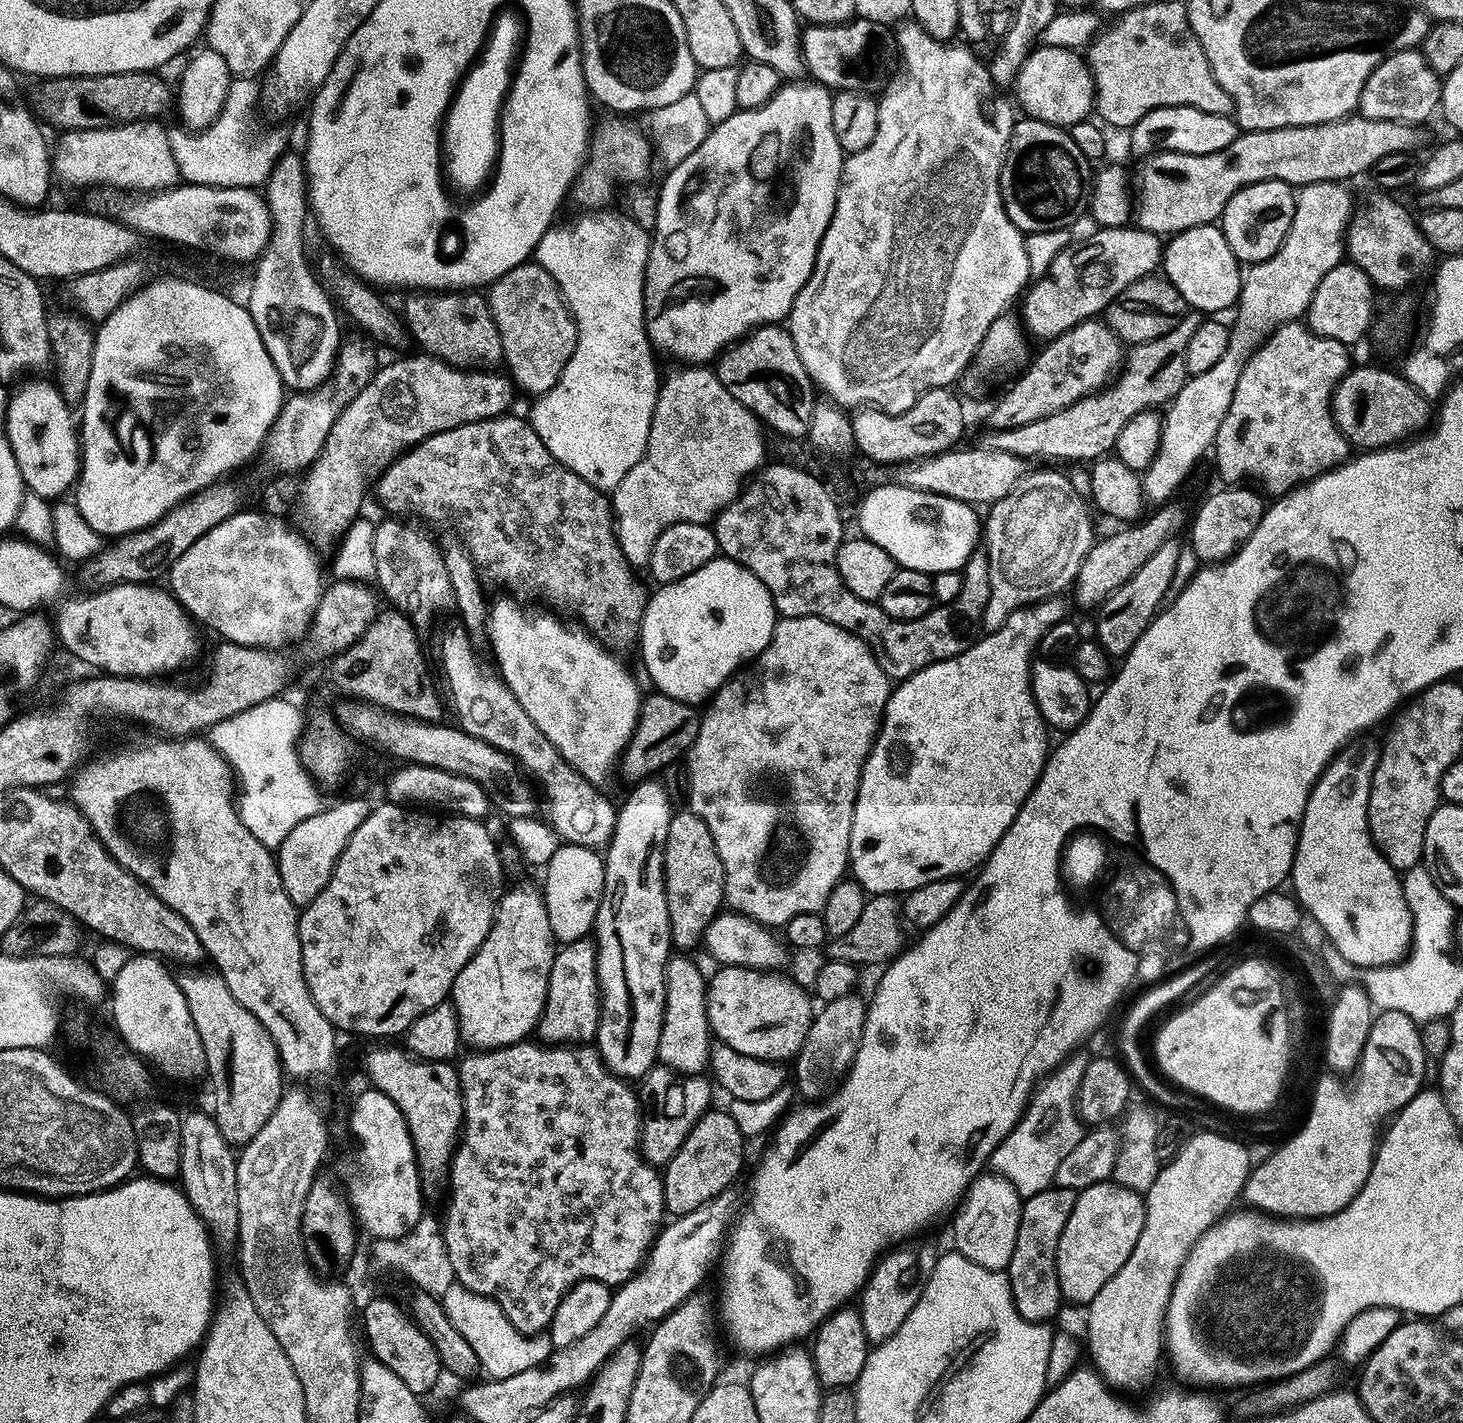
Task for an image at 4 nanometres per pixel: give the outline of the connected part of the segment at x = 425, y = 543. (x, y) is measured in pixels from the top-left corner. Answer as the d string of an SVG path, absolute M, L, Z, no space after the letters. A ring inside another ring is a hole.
M396 520L378 522L374 538L375 581L397 611L410 617L417 627L430 622L426 604L450 604L453 594L441 547L418 529Z

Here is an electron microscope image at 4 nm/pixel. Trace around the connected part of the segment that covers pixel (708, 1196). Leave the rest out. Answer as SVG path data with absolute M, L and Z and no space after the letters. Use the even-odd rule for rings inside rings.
M728 1110L716 1111L704 1113L694 1130L690 1130L686 1142L682 1142L678 1154L674 1154L672 1161L663 1169L664 1206L669 1217L690 1214L735 1185L736 1175L744 1164L746 1137L739 1132Z

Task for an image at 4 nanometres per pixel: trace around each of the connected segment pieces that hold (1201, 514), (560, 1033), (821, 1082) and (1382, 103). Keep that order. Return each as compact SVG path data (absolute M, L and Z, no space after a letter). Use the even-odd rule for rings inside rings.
M1220 486L1200 504L1196 517L1191 517L1192 552L1205 565L1218 564L1229 560L1238 549L1254 534L1258 522L1264 517L1266 500L1259 491L1251 492L1248 486Z
M575 940L563 945L550 966L546 1002L538 1025L539 1039L545 1044L586 1044L595 1041L599 1026L600 984L596 965L596 941Z
M851 992L846 994L846 998L834 998L834 1002L824 1004L823 1007L813 1015L812 1025L806 1034L806 1042L802 1042L800 1052L794 1057L794 1065L796 1064L796 1078L794 1078L795 1091L805 1101L816 1102L821 1098L833 1093L840 1086L841 1080L848 1075L852 1068L853 1062L860 1049L862 1042L862 1030L866 1022L866 1014L868 1013L868 1004L860 997L860 994Z
M1407 48L1401 52L1390 52L1384 57L1384 61L1375 68L1366 78L1366 86L1360 95L1359 115L1371 120L1401 120L1403 124L1420 126L1420 123L1433 111L1440 107L1441 77L1424 61L1423 51L1416 48Z

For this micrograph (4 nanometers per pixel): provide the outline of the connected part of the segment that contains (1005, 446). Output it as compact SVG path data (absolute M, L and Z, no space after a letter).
M1192 310L1185 314L1178 326L1174 326L1174 330L1145 344L1131 345L1118 375L1107 386L1058 410L1058 414L1050 414L1046 418L1038 418L1038 422L995 433L991 437L993 440L990 440L991 447L1006 454L1025 458L1041 456L1044 460L1091 462L1109 455L1116 447L1118 434L1122 434L1122 426L1126 426L1134 414L1159 409L1171 402L1178 390L1182 390L1186 379L1186 346L1200 323L1201 313Z

